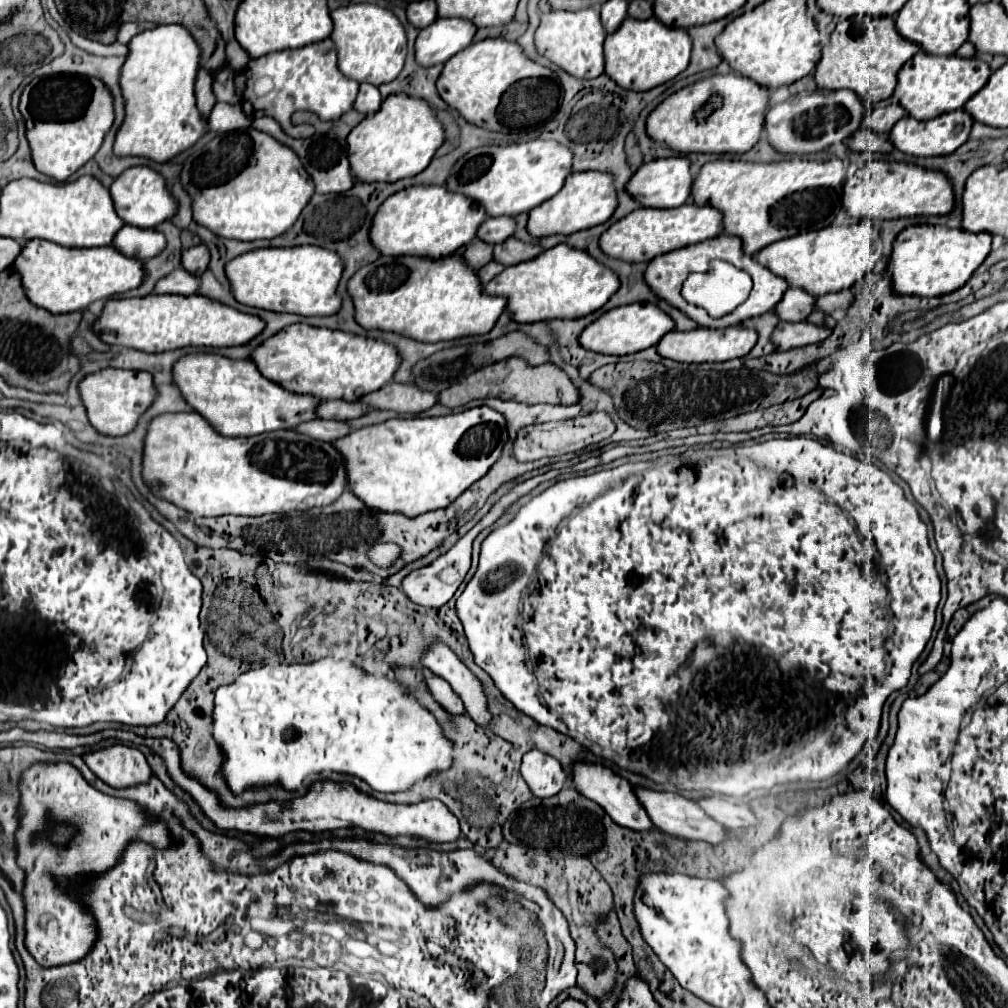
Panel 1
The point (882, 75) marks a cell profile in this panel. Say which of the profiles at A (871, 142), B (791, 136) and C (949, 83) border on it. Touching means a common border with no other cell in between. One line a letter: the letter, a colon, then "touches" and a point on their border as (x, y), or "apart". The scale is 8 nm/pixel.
A: apart
B: touches (848, 89)
C: touches (899, 69)

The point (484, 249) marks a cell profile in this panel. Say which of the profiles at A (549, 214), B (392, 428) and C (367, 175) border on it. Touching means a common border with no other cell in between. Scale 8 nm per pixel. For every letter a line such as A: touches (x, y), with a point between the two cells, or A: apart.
A: apart
B: apart
C: apart

